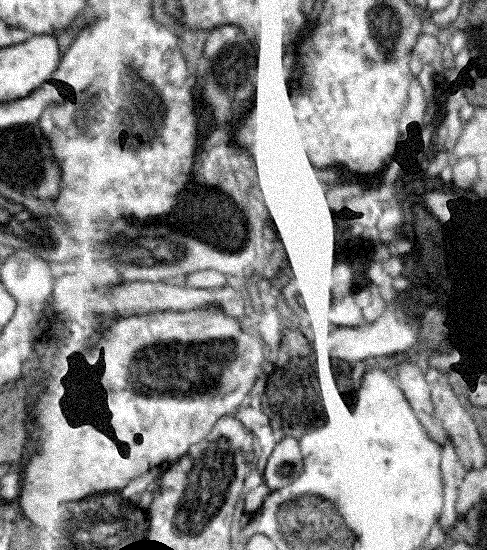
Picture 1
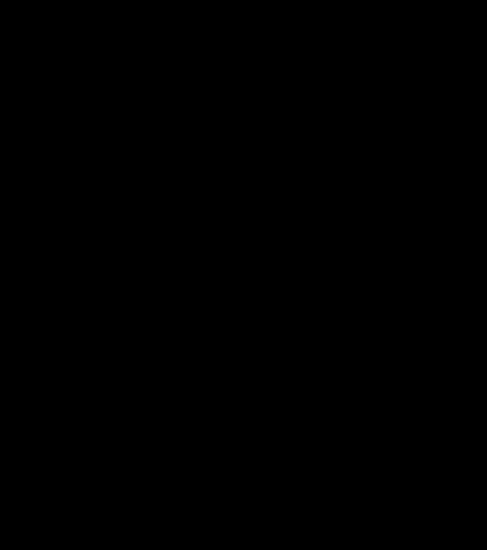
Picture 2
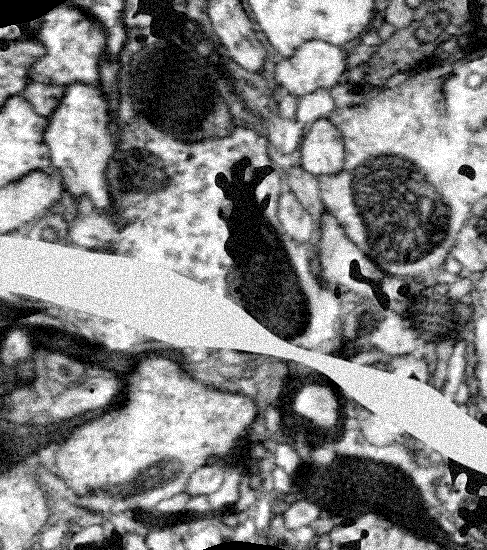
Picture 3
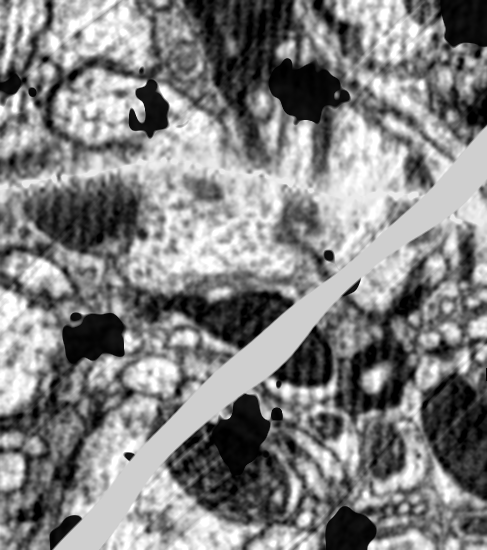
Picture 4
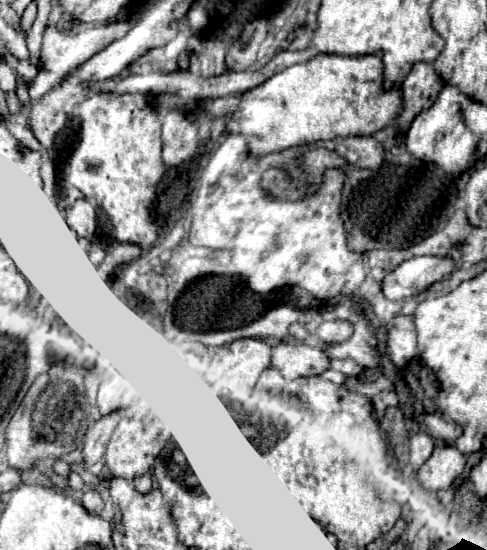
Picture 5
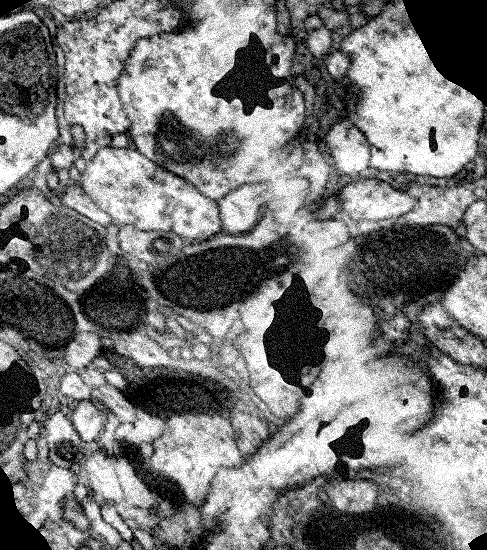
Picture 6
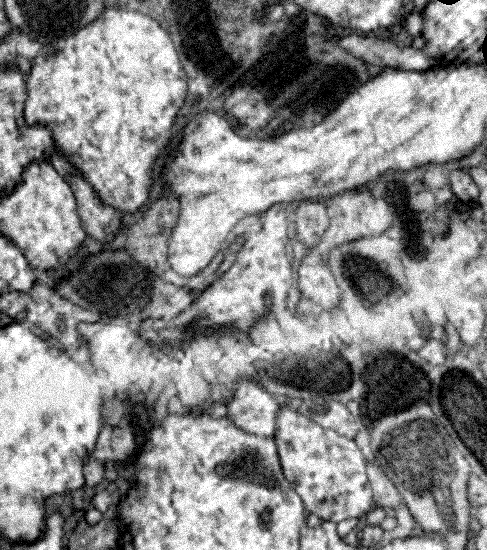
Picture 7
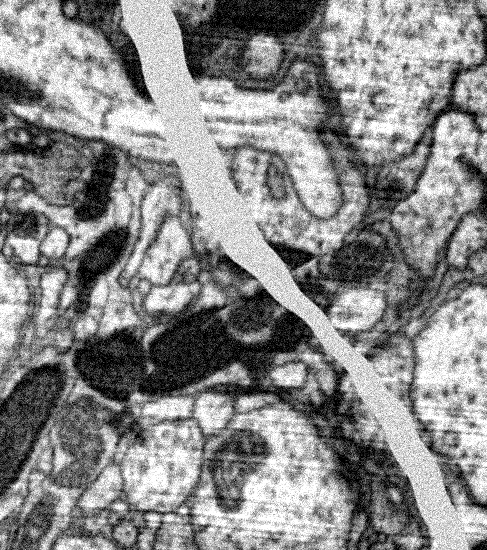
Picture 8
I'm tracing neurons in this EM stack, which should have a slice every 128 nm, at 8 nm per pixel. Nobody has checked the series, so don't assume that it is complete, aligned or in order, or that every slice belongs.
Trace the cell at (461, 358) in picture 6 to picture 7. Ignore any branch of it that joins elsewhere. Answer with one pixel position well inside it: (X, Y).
(102, 222)

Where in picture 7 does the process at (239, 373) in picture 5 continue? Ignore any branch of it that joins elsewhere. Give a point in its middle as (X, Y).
(329, 472)

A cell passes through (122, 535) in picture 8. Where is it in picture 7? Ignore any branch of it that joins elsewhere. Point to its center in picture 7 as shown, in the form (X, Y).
(371, 537)

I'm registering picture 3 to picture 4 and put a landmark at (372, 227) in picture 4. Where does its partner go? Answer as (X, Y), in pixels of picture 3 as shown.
(185, 438)

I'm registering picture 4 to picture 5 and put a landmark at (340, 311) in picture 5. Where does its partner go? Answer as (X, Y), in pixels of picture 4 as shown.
(132, 325)

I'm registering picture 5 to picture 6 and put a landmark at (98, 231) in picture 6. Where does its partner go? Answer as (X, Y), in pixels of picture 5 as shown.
(91, 422)

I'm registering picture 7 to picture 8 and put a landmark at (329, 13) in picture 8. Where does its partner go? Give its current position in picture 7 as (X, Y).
(181, 73)

